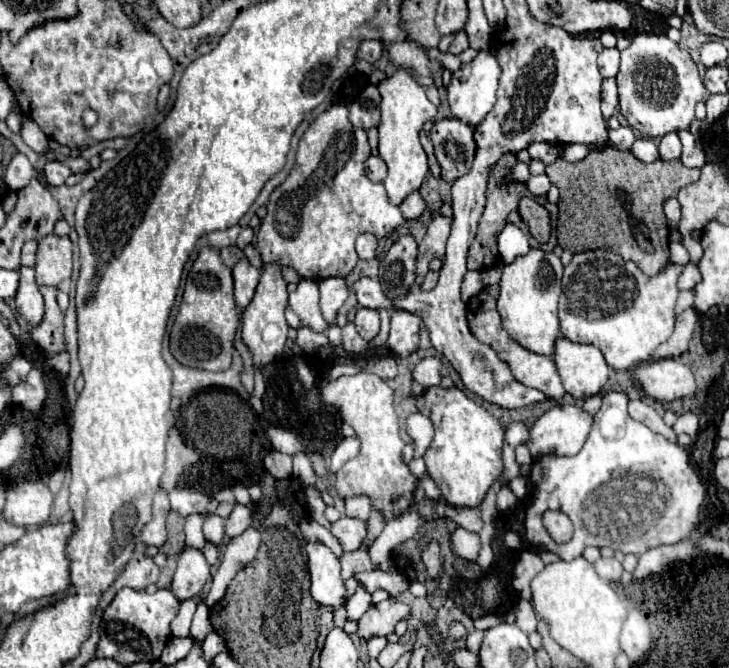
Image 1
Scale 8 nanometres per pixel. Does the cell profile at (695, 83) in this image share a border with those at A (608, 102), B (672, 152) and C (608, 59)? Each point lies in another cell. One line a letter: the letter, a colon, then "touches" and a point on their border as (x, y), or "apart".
A: touches (617, 93)
B: touches (667, 133)
C: touches (619, 64)

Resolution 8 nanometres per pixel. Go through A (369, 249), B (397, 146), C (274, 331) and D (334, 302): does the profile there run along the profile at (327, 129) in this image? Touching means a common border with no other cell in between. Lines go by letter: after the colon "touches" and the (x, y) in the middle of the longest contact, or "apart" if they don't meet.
A: touches (357, 237)
B: touches (387, 195)
C: touches (274, 263)
D: touches (331, 276)

